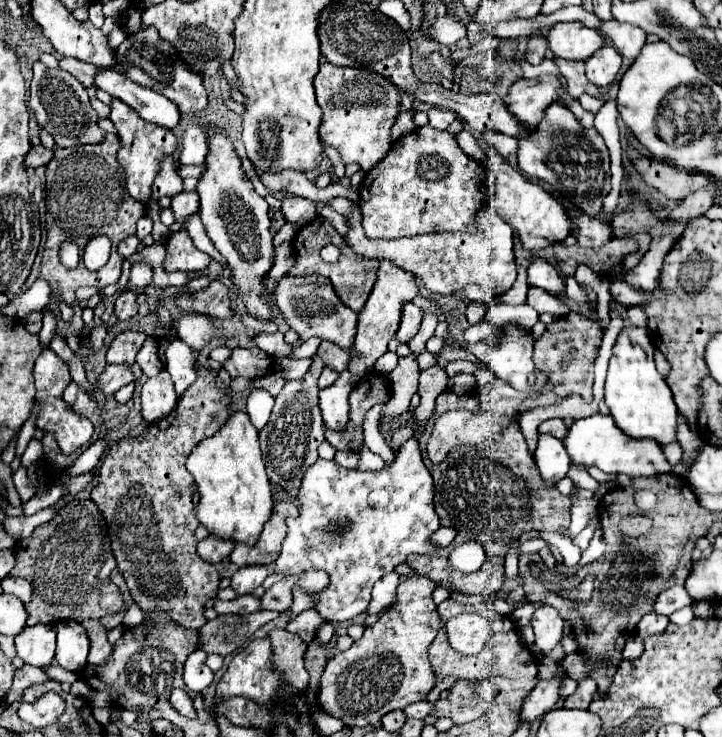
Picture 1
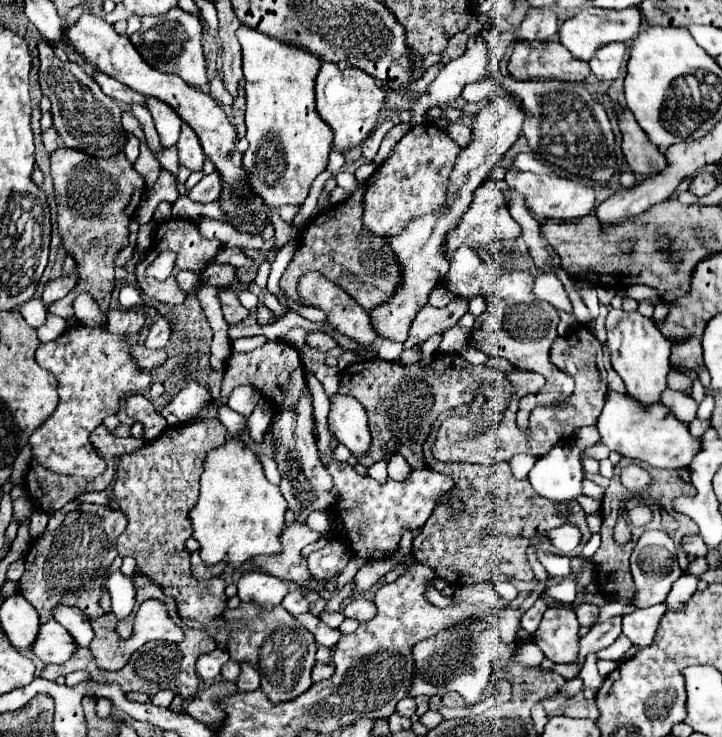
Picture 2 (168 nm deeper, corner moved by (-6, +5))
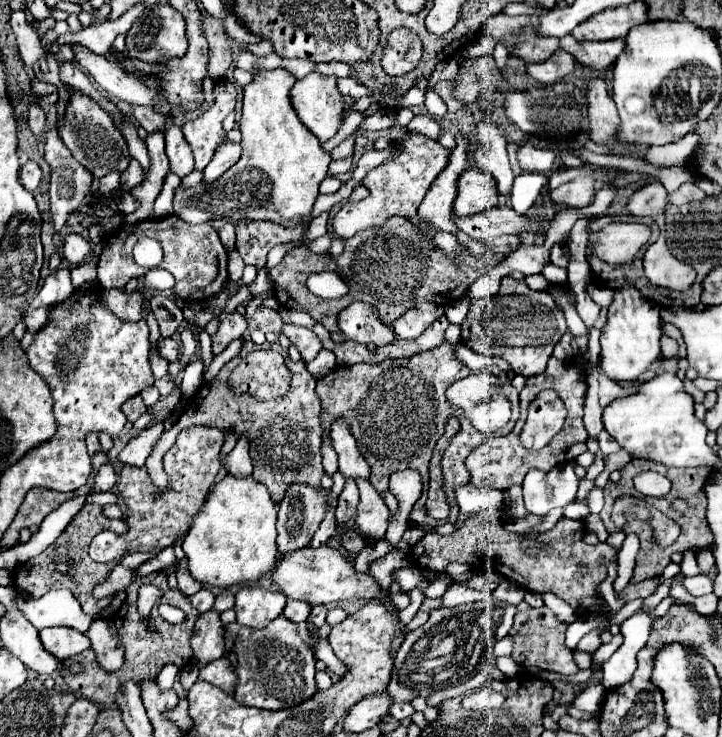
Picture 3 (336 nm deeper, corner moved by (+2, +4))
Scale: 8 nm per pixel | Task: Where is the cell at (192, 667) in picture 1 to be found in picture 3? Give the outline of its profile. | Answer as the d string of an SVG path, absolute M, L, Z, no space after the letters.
M227 656L217 658L217 660L209 662L207 666L203 666L199 670L199 678L207 680L207 682L211 682L215 686L221 686L227 692L233 692L233 686L237 682L237 676L233 674L233 666L231 666Z

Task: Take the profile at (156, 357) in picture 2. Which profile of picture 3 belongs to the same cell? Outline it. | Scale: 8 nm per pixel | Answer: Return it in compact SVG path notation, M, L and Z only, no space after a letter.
M159 338L157 342L157 350L163 358L167 358L169 362L175 362L179 356L179 344L175 338Z

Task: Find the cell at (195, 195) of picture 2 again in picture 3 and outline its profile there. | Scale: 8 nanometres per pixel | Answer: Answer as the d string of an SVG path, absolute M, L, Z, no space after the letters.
M227 142L225 146L221 146L213 160L207 164L205 172L203 172L203 182L201 184L209 184L209 182L215 182L217 178L221 178L223 172L227 172L241 156L241 146L239 144L233 144L233 142Z

